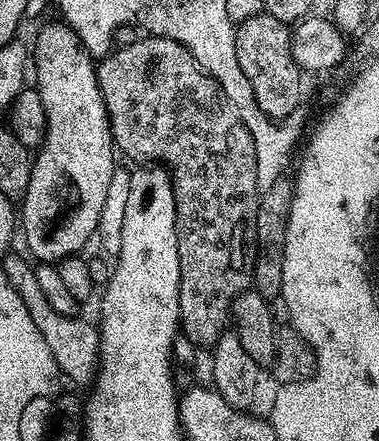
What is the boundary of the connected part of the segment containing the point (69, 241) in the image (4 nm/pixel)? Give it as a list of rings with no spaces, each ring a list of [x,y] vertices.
[[[55,19],[51,25],[39,31],[34,49],[32,45],[32,77],[38,80],[36,88],[44,103],[46,123],[28,187],[20,198],[20,233],[26,236],[26,245],[31,253],[29,256],[35,262],[59,263],[66,257],[81,254],[81,249],[98,229],[98,220],[106,209],[110,184],[114,181],[114,135],[110,130],[106,104],[100,95],[95,58],[82,46],[70,25]]]

